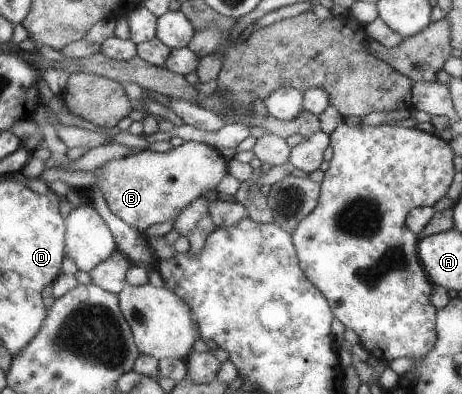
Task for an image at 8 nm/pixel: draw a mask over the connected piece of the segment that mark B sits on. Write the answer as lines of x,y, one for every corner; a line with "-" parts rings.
188,140
167,152
142,150
129,157
107,161
94,173
110,209
142,232
156,223
174,223
194,199
218,187
229,173
228,164
228,159
215,147

